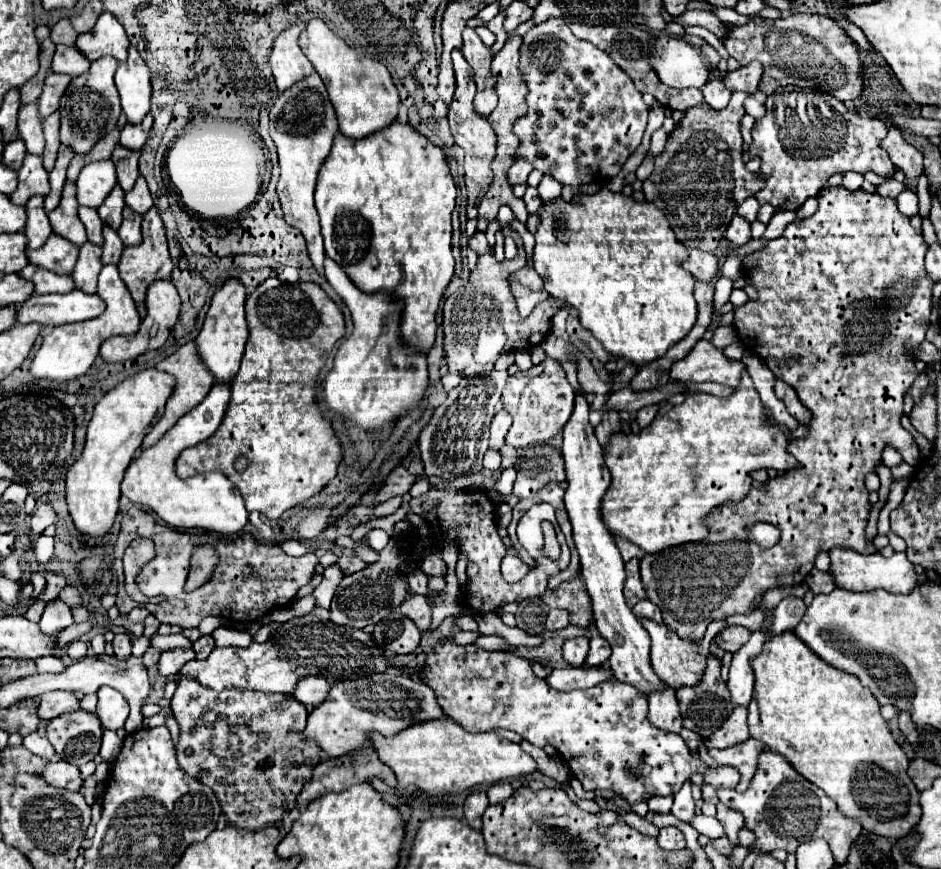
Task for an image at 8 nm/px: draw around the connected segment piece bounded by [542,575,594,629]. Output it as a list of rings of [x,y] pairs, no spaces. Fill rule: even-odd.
[[[574,575],[574,579],[560,583],[554,591],[544,591],[542,601],[548,607],[566,609],[570,613],[570,623],[576,627],[584,629],[594,623],[594,615],[590,611],[590,595],[586,595],[586,587],[580,575]]]

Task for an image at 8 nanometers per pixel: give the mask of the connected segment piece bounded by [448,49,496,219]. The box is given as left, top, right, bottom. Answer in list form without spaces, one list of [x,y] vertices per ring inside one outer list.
[[[458,49],[452,53],[452,61],[454,61],[454,71],[456,71],[456,93],[454,93],[454,99],[450,103],[448,119],[450,119],[450,129],[452,129],[456,143],[466,151],[464,183],[468,189],[468,217],[474,219],[478,215],[478,203],[486,195],[486,191],[490,189],[490,183],[494,179],[490,163],[494,161],[494,155],[496,155],[496,133],[490,127],[488,119],[474,111],[474,105],[472,105],[474,95],[476,95],[474,73],[470,71],[470,65],[466,63],[466,59],[462,57],[462,53]]]

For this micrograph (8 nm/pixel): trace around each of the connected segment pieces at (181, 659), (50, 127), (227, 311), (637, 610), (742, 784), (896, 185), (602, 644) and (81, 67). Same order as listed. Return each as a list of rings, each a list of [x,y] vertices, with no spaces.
[[[192,647],[190,649],[170,649],[170,651],[164,651],[160,661],[158,661],[158,671],[160,671],[160,675],[172,677],[190,659],[194,659],[194,649]]]
[[[54,111],[50,117],[44,119],[44,135],[46,135],[46,149],[44,149],[44,169],[52,171],[58,147],[60,147],[60,115]]]
[[[228,279],[214,293],[210,309],[204,319],[204,327],[196,337],[196,345],[198,345],[202,361],[214,373],[216,381],[222,381],[222,383],[230,383],[234,379],[234,375],[238,373],[240,359],[244,355],[244,345],[248,341],[248,325],[244,319],[244,301],[246,301],[244,285],[238,279]]]
[[[648,599],[636,603],[636,605],[632,607],[632,613],[634,613],[638,619],[652,619],[652,621],[656,621],[656,623],[662,623],[662,615],[660,615],[658,607],[656,607],[654,603],[650,603]]]
[[[748,739],[740,745],[728,747],[728,749],[710,749],[710,755],[720,763],[720,765],[730,765],[740,773],[740,781],[736,791],[746,791],[754,771],[758,767],[758,755],[764,751],[764,743],[756,739]]]
[[[886,179],[882,185],[878,185],[878,195],[882,195],[882,197],[898,197],[902,191],[906,189],[906,185],[904,183],[900,183],[900,181],[896,181],[896,179]]]
[[[594,635],[590,639],[590,653],[586,657],[586,665],[588,667],[596,667],[606,663],[610,657],[610,645],[606,643],[606,639],[602,639],[600,635]]]
[[[56,47],[52,71],[54,73],[68,73],[68,75],[82,75],[90,69],[90,61],[76,49],[76,47]]]

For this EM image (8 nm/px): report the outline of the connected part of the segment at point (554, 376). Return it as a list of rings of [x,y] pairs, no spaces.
[[[546,359],[544,363],[534,365],[530,371],[518,371],[516,375],[512,375],[502,395],[502,407],[510,411],[514,419],[506,435],[506,443],[516,449],[522,449],[534,443],[544,443],[554,439],[572,415],[574,397],[576,393],[568,383],[562,365],[554,359]]]

